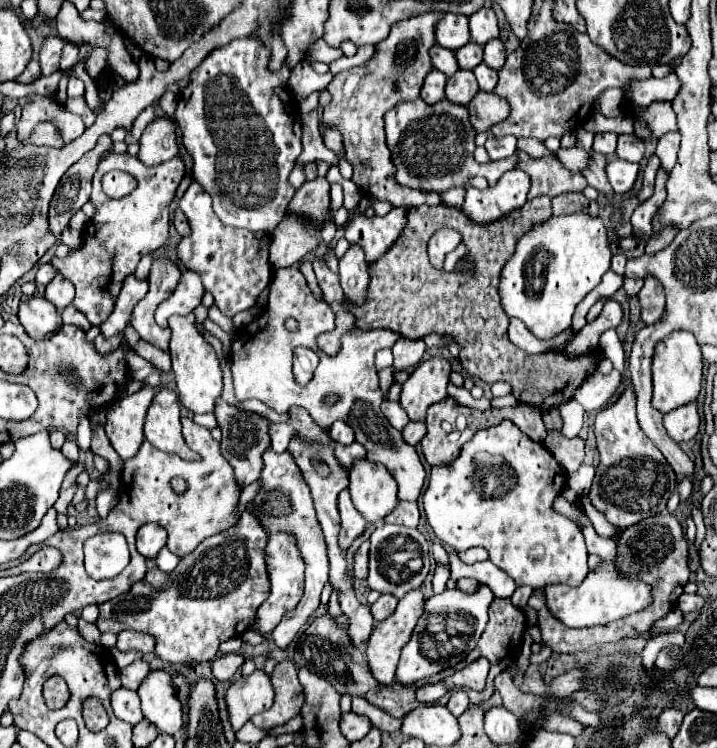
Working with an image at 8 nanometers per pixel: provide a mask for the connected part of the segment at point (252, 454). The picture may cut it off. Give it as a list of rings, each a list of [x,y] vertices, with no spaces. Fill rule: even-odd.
[[[223,398],[217,400],[215,412],[217,412],[217,424],[223,430],[221,454],[231,462],[231,466],[235,470],[235,478],[237,478],[239,486],[243,488],[243,486],[247,486],[247,480],[251,484],[251,482],[259,480],[259,476],[261,476],[261,470],[263,470],[263,458],[261,456],[271,446],[271,440],[269,440],[271,422],[259,414],[229,406]]]

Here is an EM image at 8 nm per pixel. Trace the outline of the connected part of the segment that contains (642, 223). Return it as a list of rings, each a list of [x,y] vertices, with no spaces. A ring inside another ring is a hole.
[[[661,168],[659,174],[656,176],[653,195],[649,200],[641,202],[641,204],[635,208],[633,216],[631,216],[633,236],[637,236],[637,238],[641,238],[641,240],[647,240],[647,238],[653,234],[653,232],[651,232],[651,220],[653,220],[655,212],[659,210],[666,199],[665,182],[667,182],[667,178],[665,178],[665,176],[667,176],[667,174],[665,174],[665,170]]]

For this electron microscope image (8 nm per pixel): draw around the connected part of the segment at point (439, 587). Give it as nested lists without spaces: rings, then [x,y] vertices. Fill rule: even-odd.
[[[437,566],[435,576],[433,576],[433,590],[435,590],[435,594],[447,590],[447,580],[449,580],[449,570],[445,566]]]

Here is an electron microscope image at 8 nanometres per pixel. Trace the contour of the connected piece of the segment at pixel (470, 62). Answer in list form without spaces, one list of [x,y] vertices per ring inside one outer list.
[[[469,42],[465,44],[463,48],[459,48],[457,52],[457,60],[459,60],[459,66],[463,70],[473,70],[477,64],[483,62],[483,48],[475,42]]]

